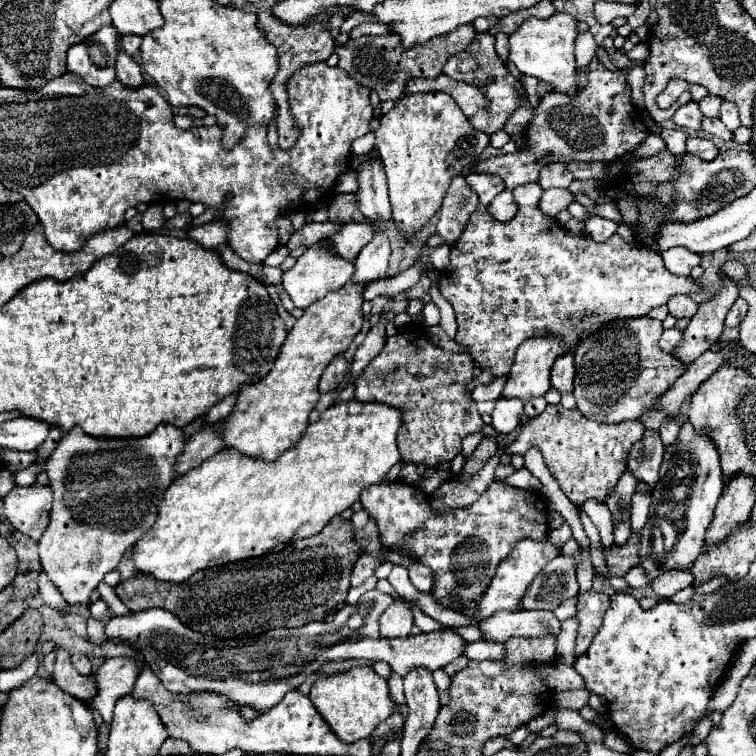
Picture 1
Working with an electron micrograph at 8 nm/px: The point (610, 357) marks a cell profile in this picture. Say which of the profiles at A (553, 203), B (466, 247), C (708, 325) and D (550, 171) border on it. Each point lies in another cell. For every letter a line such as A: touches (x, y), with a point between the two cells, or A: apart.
A: apart
B: touches (604, 325)
C: touches (679, 360)
D: apart

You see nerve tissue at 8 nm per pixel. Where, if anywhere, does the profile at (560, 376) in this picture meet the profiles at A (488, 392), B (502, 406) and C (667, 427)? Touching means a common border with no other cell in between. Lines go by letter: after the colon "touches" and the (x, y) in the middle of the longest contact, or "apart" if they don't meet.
A: apart
B: apart
C: apart

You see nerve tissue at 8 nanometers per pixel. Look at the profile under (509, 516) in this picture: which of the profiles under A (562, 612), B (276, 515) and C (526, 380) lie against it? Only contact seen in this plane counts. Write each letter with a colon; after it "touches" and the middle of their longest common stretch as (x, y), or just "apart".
A: apart
B: touches (370, 485)
C: apart

